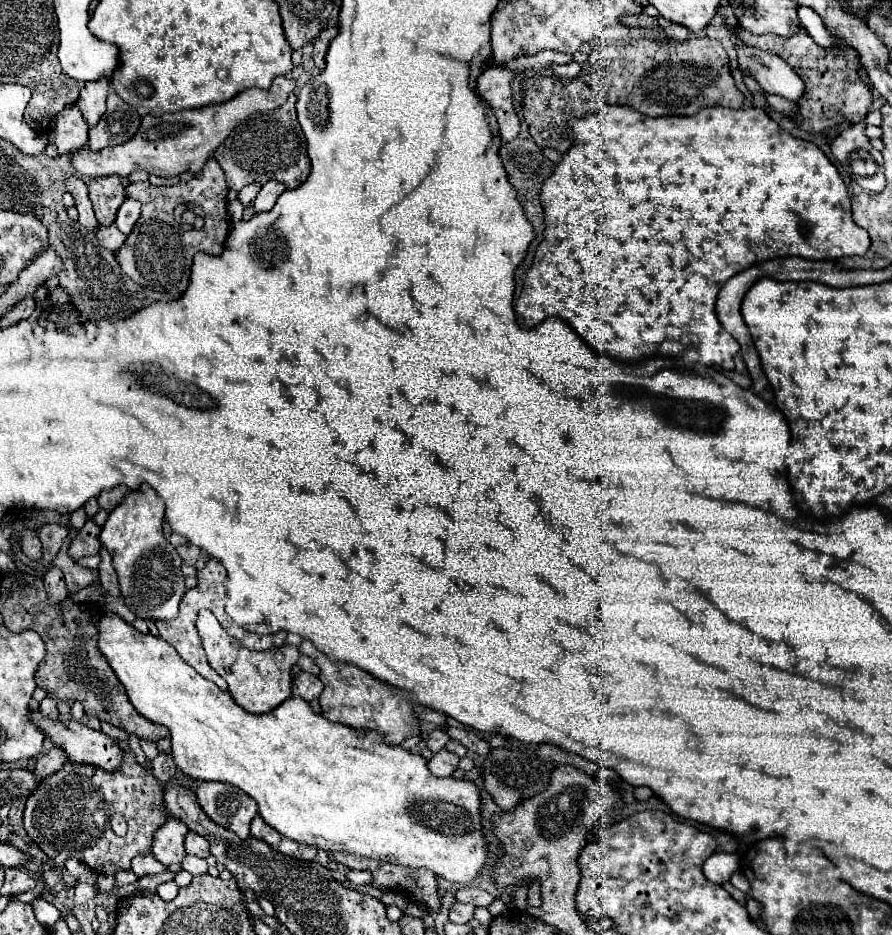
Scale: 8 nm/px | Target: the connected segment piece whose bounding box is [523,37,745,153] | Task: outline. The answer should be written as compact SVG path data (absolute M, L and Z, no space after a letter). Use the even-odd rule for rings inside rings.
M693 37L687 43L669 41L665 47L659 47L653 39L639 39L627 45L617 47L595 47L589 53L587 63L583 63L577 77L545 77L539 75L535 79L527 79L523 113L529 125L529 133L535 143L543 147L553 147L565 153L571 143L567 121L575 117L587 117L589 113L597 113L601 103L605 105L631 105L639 113L661 117L661 115L693 115L703 107L743 107L743 93L737 89L729 55L717 39L709 37ZM545 115L555 117L555 121L563 123L563 131L557 131Z

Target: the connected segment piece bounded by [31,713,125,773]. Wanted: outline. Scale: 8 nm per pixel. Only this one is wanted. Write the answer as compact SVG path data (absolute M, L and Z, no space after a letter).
M33 713L31 719L33 719L33 723L41 725L41 731L45 731L45 735L51 737L51 741L55 745L65 749L65 753L69 755L69 759L73 763L85 763L85 765L101 767L103 771L109 771L109 773L113 773L113 771L117 771L117 767L121 767L125 751L123 751L123 747L119 745L117 739L113 739L113 737L101 733L101 731L95 731L95 729L91 729L91 727L79 723L79 721L67 721L67 723L51 721L51 719L47 719L39 713Z

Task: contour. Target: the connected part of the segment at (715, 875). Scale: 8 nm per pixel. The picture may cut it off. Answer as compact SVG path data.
M713 853L703 863L705 877L717 885L727 883L737 869L739 869L739 855L737 853Z

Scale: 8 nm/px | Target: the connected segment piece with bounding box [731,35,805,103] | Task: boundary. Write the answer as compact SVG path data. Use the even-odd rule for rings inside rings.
M733 35L731 41L737 49L741 71L749 71L767 95L779 95L793 103L805 95L803 79L779 55L773 55L771 51L753 49L741 43L737 35Z

